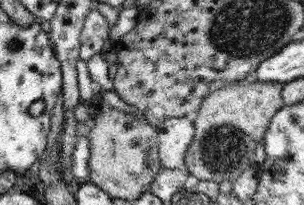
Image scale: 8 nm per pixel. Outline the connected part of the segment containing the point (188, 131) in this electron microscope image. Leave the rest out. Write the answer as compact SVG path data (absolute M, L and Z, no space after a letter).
M187 116L170 117L157 128L162 167L185 170L186 153L195 135L193 122Z

